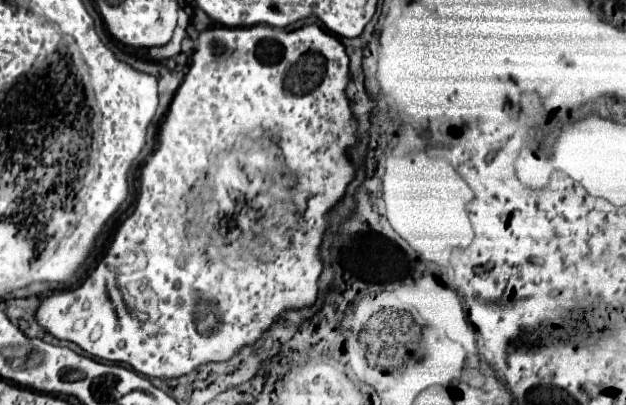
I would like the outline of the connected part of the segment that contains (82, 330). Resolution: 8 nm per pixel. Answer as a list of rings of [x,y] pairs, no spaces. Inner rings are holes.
[[[306,23],[306,25],[302,25],[300,29],[292,29],[292,31],[286,31],[286,29],[270,29],[270,27],[266,27],[266,25],[256,25],[256,27],[242,27],[242,29],[230,29],[230,27],[214,27],[214,29],[208,29],[208,31],[202,31],[200,35],[198,35],[198,43],[196,43],[196,51],[194,51],[194,55],[192,55],[192,65],[190,65],[190,71],[186,73],[186,77],[184,77],[184,81],[182,81],[182,85],[178,87],[178,91],[176,91],[176,97],[174,97],[174,101],[172,101],[172,105],[170,105],[170,111],[168,111],[168,115],[166,115],[164,119],[164,123],[162,123],[162,127],[160,127],[160,135],[158,135],[158,147],[156,147],[156,151],[146,159],[146,163],[144,163],[144,167],[142,167],[142,173],[140,173],[140,195],[138,195],[138,201],[136,201],[136,207],[134,207],[134,211],[132,211],[132,215],[128,215],[124,221],[122,221],[122,225],[116,229],[116,233],[114,233],[114,239],[112,239],[112,243],[110,243],[110,247],[108,247],[108,251],[106,251],[106,255],[101,259],[100,263],[96,267],[96,269],[88,276],[88,278],[78,287],[78,289],[72,289],[72,291],[66,291],[66,293],[54,293],[54,295],[48,295],[48,297],[44,297],[42,301],[40,301],[40,305],[38,305],[38,309],[36,309],[36,313],[34,313],[34,319],[36,319],[36,323],[46,331],[46,333],[50,333],[52,337],[56,337],[56,339],[64,339],[64,341],[72,341],[72,343],[76,343],[80,349],[84,349],[86,353],[90,353],[90,355],[94,355],[94,357],[98,357],[98,359],[106,359],[106,361],[112,361],[112,363],[126,363],[126,365],[130,365],[136,373],[142,373],[142,375],[146,375],[146,377],[158,377],[158,379],[176,379],[176,377],[182,377],[182,375],[188,375],[188,373],[192,373],[192,371],[196,371],[200,365],[206,365],[206,363],[216,363],[216,361],[228,361],[228,359],[232,359],[240,349],[244,349],[244,347],[252,347],[272,325],[274,325],[274,321],[278,319],[278,317],[282,317],[282,313],[284,311],[290,311],[290,309],[304,309],[304,307],[312,307],[314,303],[316,303],[316,297],[318,297],[318,279],[320,279],[320,275],[322,275],[322,269],[324,269],[324,265],[322,265],[322,261],[320,261],[320,257],[318,257],[318,247],[320,247],[320,243],[322,243],[322,235],[324,235],[324,229],[328,227],[328,223],[326,223],[326,211],[330,211],[332,207],[336,207],[336,203],[340,203],[340,199],[344,197],[344,193],[346,193],[346,189],[348,187],[348,183],[352,181],[355,177],[356,167],[346,159],[346,153],[348,153],[348,149],[350,147],[354,147],[356,143],[358,143],[358,123],[356,123],[356,119],[354,119],[354,115],[352,115],[352,109],[350,109],[350,99],[348,99],[348,95],[346,95],[346,87],[348,87],[348,55],[346,55],[346,51],[344,51],[344,45],[334,37],[334,35],[330,35],[330,33],[326,33],[320,25],[316,25],[316,23]],[[288,169],[292,171],[292,173],[296,173],[296,175],[300,175],[300,185],[298,185],[298,189],[302,189],[302,191],[298,191],[296,187],[290,187],[292,185],[292,181],[298,181],[298,179],[292,179],[292,173],[288,173]],[[306,209],[306,217],[304,217],[304,223],[306,223],[306,231],[290,231],[294,225],[296,225],[296,221],[300,219],[300,215],[302,215],[302,211]],[[172,275],[184,275],[184,283],[182,283],[182,279],[180,279],[180,283],[176,285],[176,289],[172,287],[172,291],[168,291],[168,295],[164,297],[164,299],[160,299],[160,297],[156,297],[156,289],[160,289],[162,285],[164,285],[164,279],[166,277],[172,277]],[[206,301],[214,301],[216,303],[216,313],[208,313],[210,309],[204,309],[200,303],[206,303]]]

